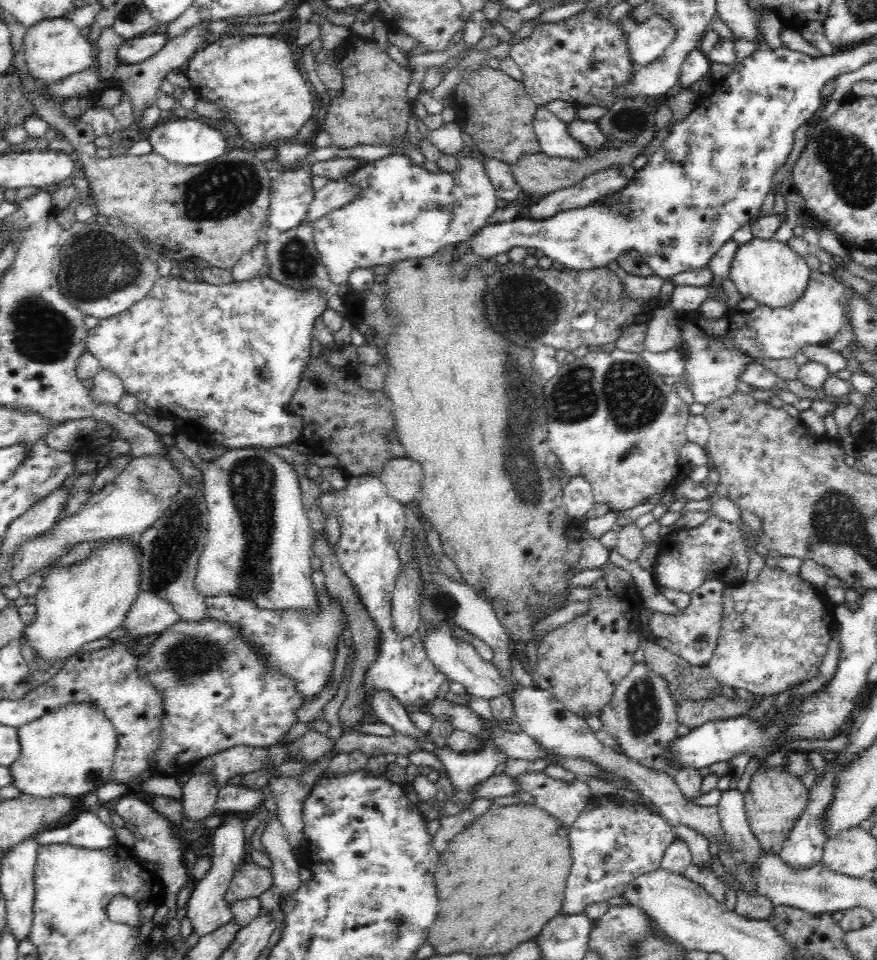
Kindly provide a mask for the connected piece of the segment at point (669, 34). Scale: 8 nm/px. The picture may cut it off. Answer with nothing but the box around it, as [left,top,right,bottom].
[627,16,675,68]

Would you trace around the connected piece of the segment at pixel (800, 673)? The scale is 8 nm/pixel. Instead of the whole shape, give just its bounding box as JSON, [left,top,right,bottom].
[707,567,836,696]

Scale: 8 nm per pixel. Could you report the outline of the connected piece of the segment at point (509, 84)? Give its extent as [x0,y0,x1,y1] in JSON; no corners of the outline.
[452,66,542,165]

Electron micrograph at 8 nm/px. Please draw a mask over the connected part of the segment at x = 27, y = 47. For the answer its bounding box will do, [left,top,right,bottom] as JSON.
[22,17,92,82]

